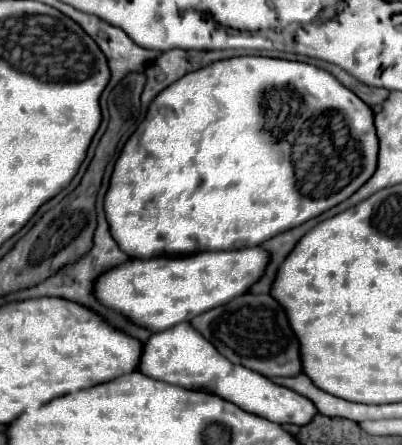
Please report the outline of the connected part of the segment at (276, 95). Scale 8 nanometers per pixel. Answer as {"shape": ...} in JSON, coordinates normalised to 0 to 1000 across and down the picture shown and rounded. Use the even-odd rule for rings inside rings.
{"shape":[[[639,126],[555,133],[485,164],[465,164],[465,173],[450,173],[445,182],[435,182],[435,191],[420,191],[410,204],[400,204],[386,218],[386,227],[371,236],[366,263],[351,272],[341,294],[321,308],[321,317],[311,321],[286,366],[276,416],[261,438],[261,483],[271,497],[276,528],[301,555],[301,564],[336,582],[376,582],[376,578],[420,573],[420,569],[500,569],[500,564],[634,555],[694,524],[744,510],[749,501],[818,474],[823,465],[873,443],[933,389],[938,344],[943,344],[943,312],[938,312],[923,240],[903,222],[893,222],[873,200],[863,200],[848,182],[838,182],[823,164],[769,142],[739,142],[739,137],[709,137],[709,133]],[[659,267],[704,267],[699,285],[714,285],[724,267],[724,285],[699,308],[684,308],[679,299],[654,290]]]}

